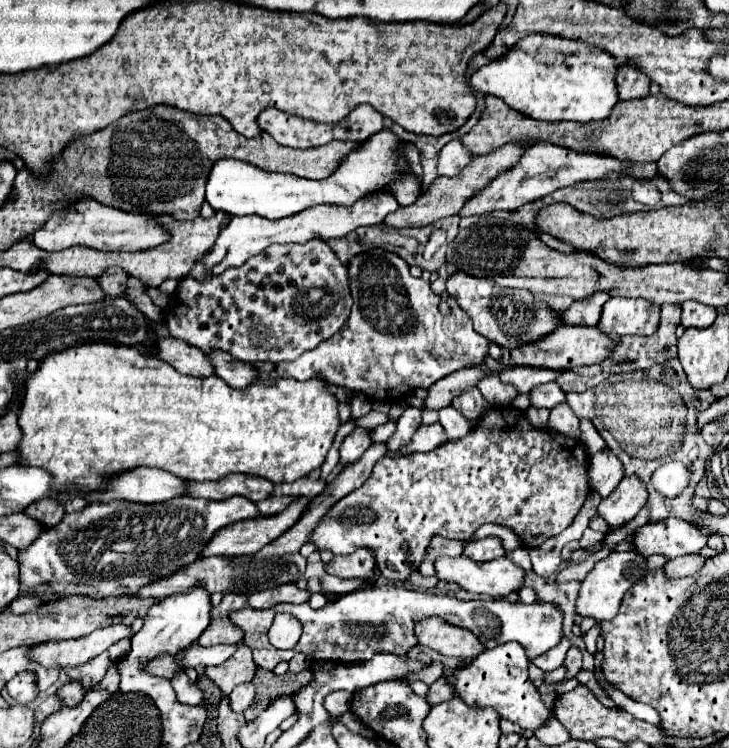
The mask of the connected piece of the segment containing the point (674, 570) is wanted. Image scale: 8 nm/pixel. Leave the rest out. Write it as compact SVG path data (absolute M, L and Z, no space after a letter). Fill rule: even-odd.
M688 554L688 556L676 558L676 560L668 560L664 570L672 578L682 578L682 576L696 574L696 570L700 570L700 566L704 566L704 562L706 562L706 556L702 556L702 554Z

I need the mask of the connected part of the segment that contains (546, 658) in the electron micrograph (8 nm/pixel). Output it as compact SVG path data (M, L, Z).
M562 638L554 648L550 648L546 654L538 656L534 660L534 664L540 668L540 670L554 670L554 668L560 668L562 662L564 662L564 656L570 648L570 642L566 638Z

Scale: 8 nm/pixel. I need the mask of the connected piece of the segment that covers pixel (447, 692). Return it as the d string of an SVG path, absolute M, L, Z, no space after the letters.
M444 676L438 678L430 686L430 704L440 704L440 702L446 702L446 700L450 700L454 696L456 696L456 692L452 690L452 686L448 684L448 680Z

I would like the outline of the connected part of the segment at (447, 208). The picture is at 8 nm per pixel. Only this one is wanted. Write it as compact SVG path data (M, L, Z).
M506 144L498 150L494 150L492 154L486 154L486 156L474 156L472 162L462 170L462 174L454 176L454 178L446 178L446 176L440 176L432 182L430 190L420 194L418 200L412 204L412 206L406 206L406 208L398 208L394 214L388 214L386 216L386 224L392 226L392 228L416 228L416 226L426 226L426 224L432 224L434 220L440 220L440 218L446 218L446 216L452 216L452 214L458 214L460 208L464 206L464 202L476 194L476 190L482 190L484 186L488 186L488 182L492 182L498 174L506 172L510 166L514 166L520 156L524 154L524 146L520 144Z

